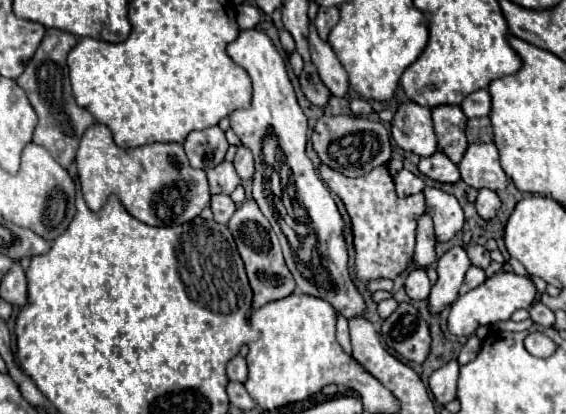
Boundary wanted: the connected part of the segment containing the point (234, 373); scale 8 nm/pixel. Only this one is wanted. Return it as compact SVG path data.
M235 356L229 364L227 364L227 376L233 382L245 382L247 380L247 362L241 356Z

